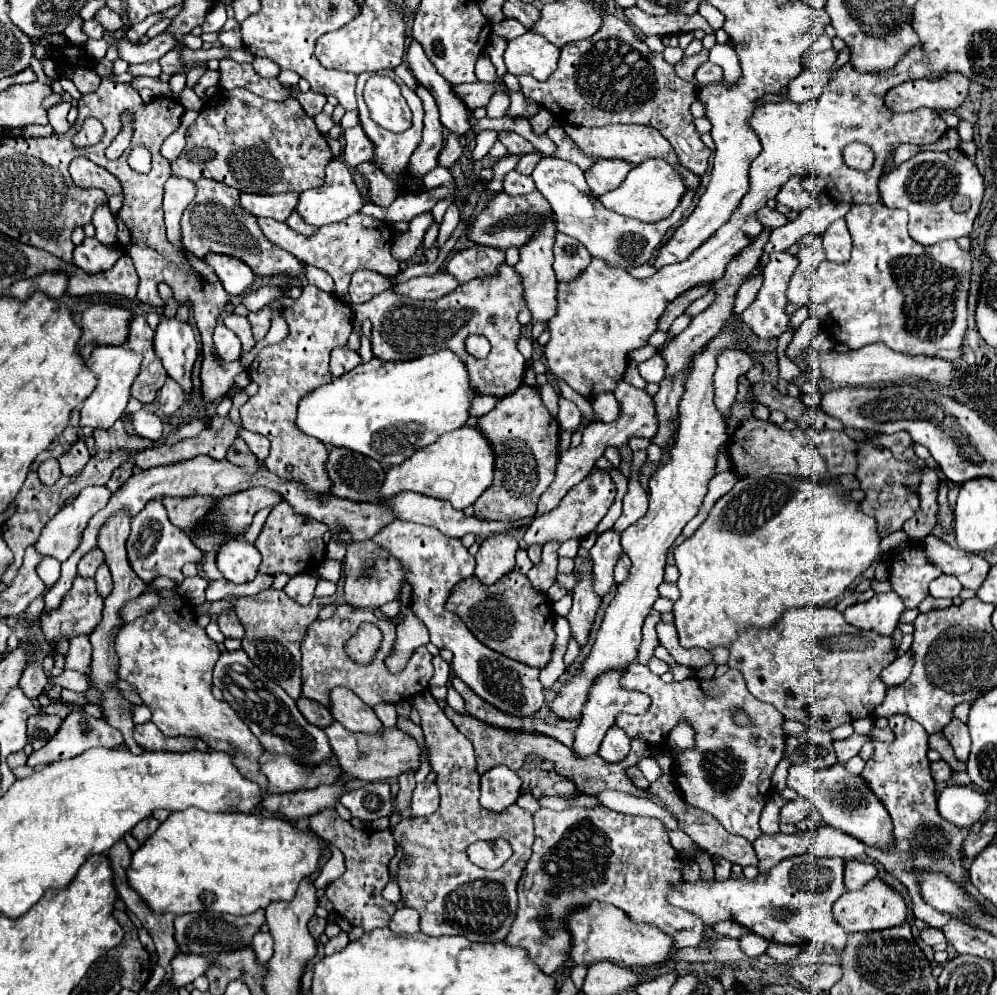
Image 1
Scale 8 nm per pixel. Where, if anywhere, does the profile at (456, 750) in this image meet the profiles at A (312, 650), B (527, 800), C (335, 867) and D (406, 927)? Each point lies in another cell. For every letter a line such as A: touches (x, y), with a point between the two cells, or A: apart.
A: touches (418, 692)
B: touches (524, 808)
C: apart
D: touches (415, 912)

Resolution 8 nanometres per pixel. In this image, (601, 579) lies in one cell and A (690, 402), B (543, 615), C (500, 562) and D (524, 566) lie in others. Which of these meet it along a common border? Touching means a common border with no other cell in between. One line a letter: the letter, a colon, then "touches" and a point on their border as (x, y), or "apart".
A: touches (620, 544)
B: apart
C: apart
D: apart

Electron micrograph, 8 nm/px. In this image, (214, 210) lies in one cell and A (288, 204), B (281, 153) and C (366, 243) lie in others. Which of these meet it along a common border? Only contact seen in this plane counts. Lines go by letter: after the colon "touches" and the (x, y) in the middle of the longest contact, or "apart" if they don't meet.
A: touches (245, 209)
B: touches (218, 181)
C: touches (278, 245)

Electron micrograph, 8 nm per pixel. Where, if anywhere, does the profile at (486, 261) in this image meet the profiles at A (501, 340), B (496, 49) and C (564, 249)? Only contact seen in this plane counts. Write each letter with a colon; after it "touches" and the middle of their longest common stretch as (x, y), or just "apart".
A: touches (484, 276)
B: apart
C: apart

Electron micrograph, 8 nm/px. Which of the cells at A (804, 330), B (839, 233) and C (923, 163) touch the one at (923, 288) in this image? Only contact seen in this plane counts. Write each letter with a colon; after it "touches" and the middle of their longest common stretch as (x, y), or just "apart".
A: touches (816, 319)
B: touches (851, 245)
C: touches (907, 225)

